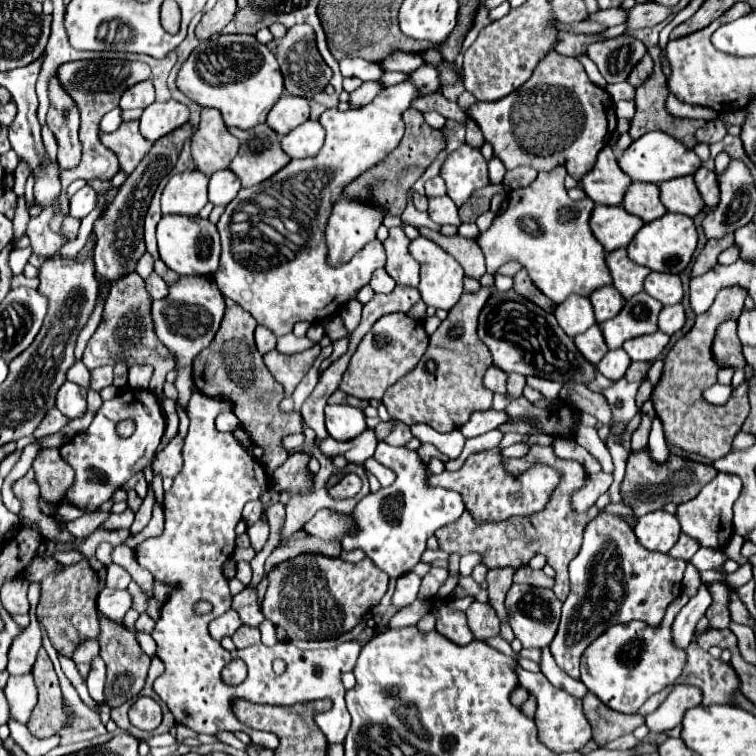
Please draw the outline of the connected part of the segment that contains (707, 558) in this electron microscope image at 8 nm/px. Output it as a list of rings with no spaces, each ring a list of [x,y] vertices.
[[[700,547],[694,557],[692,557],[692,565],[702,569],[702,571],[708,571],[708,569],[714,569],[714,567],[722,567],[724,561],[726,561],[726,553],[722,553],[722,549],[710,549],[710,547]]]

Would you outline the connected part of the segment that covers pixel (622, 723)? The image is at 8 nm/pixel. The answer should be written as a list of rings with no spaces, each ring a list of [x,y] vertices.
[[[586,693],[584,697],[584,713],[592,725],[594,741],[598,747],[606,745],[608,741],[618,739],[620,735],[632,733],[638,725],[644,723],[642,715],[622,715],[614,709],[608,709],[596,695]]]

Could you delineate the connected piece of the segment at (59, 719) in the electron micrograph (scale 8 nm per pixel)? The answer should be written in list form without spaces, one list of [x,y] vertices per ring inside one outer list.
[[[44,649],[38,651],[32,675],[38,687],[38,703],[28,721],[28,729],[34,737],[52,737],[66,723],[66,717],[62,713],[62,693],[58,677]]]

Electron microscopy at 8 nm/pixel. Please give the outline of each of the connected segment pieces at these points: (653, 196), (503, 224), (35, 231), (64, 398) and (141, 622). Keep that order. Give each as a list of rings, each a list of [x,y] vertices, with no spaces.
[[[632,183],[624,195],[622,207],[628,213],[638,215],[644,223],[666,215],[666,207],[660,201],[660,189],[652,183]]]
[[[564,167],[554,169],[552,173],[538,173],[524,189],[520,203],[510,199],[506,213],[498,215],[490,229],[476,237],[476,243],[486,257],[488,273],[496,273],[510,259],[520,261],[532,275],[534,285],[554,303],[562,303],[572,293],[588,297],[594,289],[612,285],[604,247],[588,225],[594,203],[590,199],[572,201],[564,189],[564,177]]]
[[[42,211],[38,217],[30,219],[28,231],[26,231],[26,235],[30,239],[30,247],[34,249],[34,253],[38,253],[46,259],[52,257],[60,249],[60,245],[66,243],[58,233],[54,233],[48,227],[50,219],[52,219],[52,211]]]
[[[66,381],[56,397],[56,407],[68,417],[68,419],[78,419],[86,413],[86,393],[84,387]]]
[[[142,613],[142,615],[138,617],[134,629],[140,631],[140,633],[152,633],[152,631],[154,631],[154,625],[156,625],[156,621],[154,621],[148,613]]]

